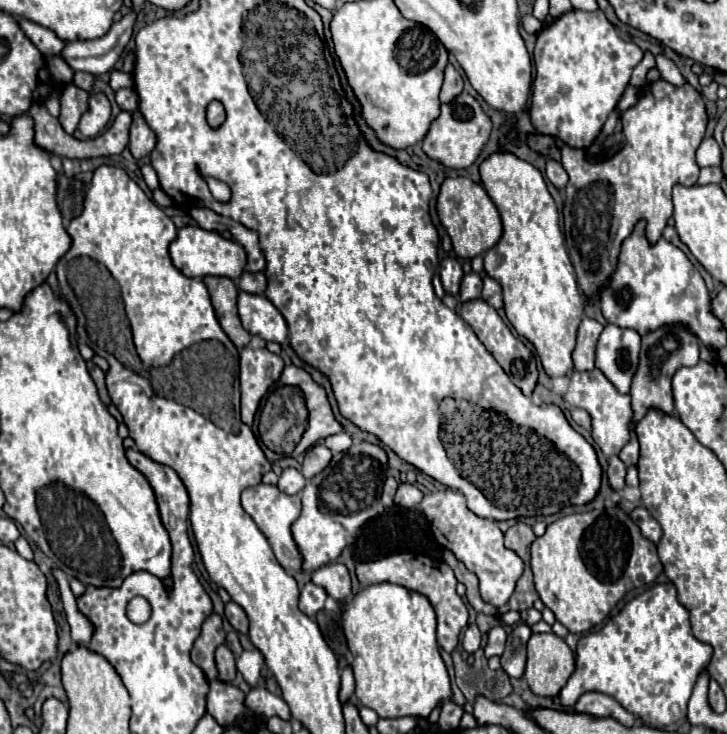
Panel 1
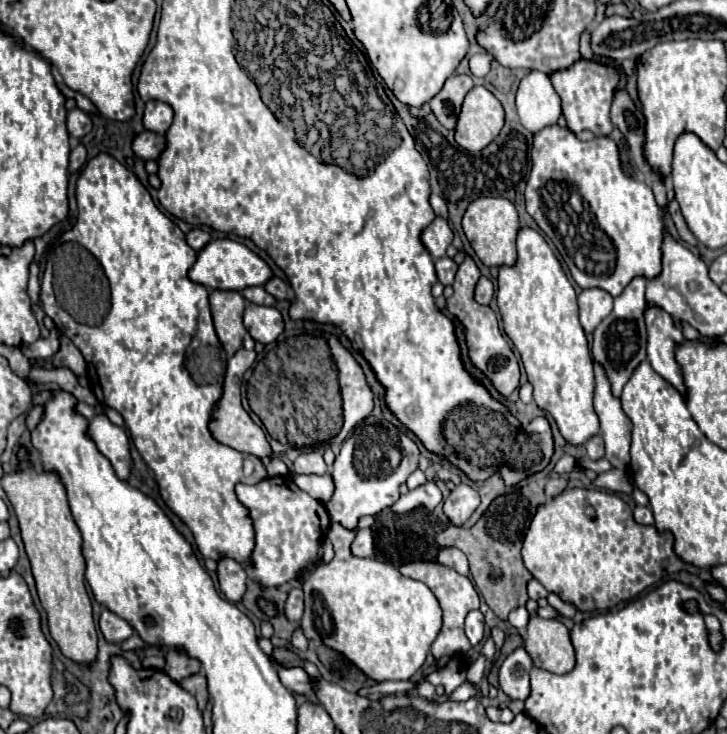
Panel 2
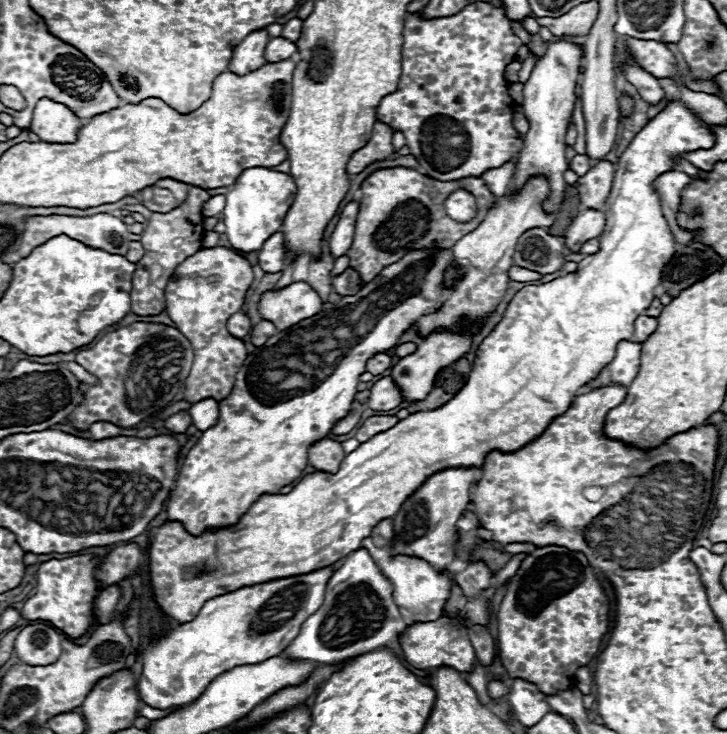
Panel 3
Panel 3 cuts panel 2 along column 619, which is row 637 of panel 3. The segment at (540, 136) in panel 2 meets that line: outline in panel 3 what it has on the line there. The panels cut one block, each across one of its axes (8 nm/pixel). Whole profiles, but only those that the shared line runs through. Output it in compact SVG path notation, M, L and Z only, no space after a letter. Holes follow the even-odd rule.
M332 566L306 576L246 586L206 600L194 620L182 622L160 634L144 648L142 676L138 680L140 700L150 708L160 710L182 706L196 700L202 694L202 688L222 672L282 656L298 636L306 616L322 606L330 576Z

